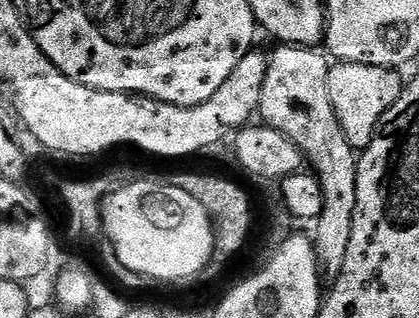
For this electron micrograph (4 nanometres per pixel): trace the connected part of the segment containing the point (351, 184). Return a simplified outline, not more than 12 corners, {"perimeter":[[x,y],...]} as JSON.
{"perimeter":[[270,53],[258,115],[319,180],[319,267],[341,274],[356,149],[329,98],[328,57]]}

